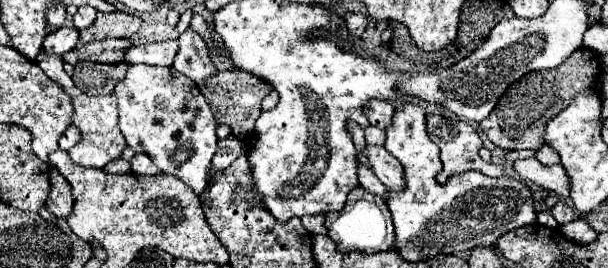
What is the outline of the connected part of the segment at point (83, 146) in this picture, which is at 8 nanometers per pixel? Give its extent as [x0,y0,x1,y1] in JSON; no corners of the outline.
[36,52,126,170]

